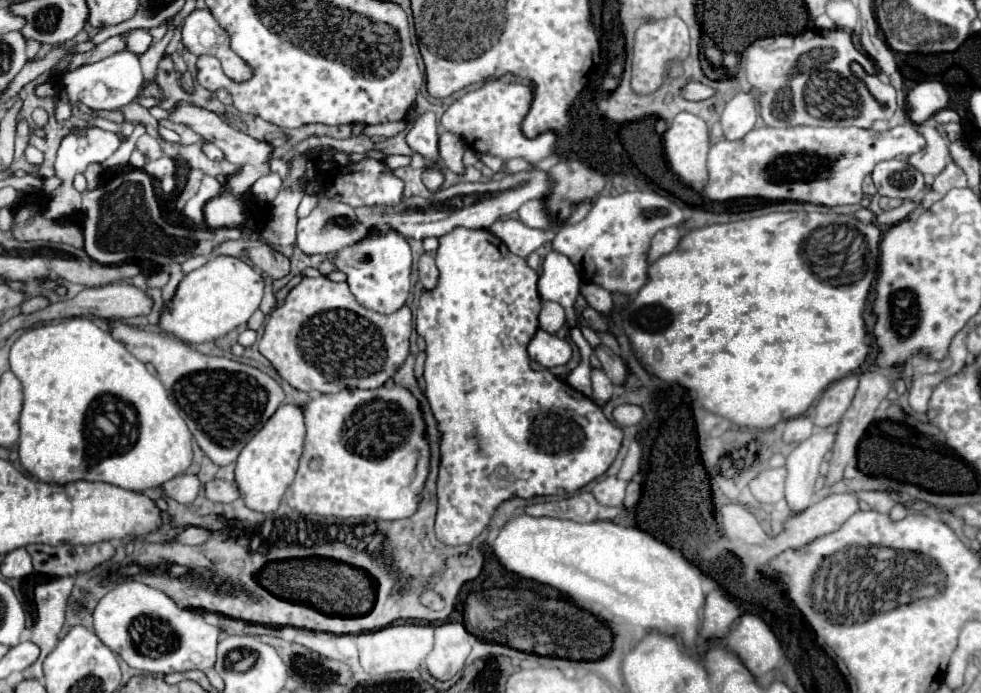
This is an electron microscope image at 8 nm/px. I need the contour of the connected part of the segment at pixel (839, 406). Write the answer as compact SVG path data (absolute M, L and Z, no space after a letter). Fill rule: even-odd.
M854 374L830 384L830 388L824 390L822 398L814 406L816 408L816 426L820 426L820 428L836 426L842 420L844 412L848 410L856 388L858 388L858 378Z

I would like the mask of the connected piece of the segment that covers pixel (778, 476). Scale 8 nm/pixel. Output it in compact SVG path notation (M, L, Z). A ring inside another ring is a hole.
M772 468L772 470L762 470L748 486L758 502L776 504L784 498L784 482L786 482L786 470Z

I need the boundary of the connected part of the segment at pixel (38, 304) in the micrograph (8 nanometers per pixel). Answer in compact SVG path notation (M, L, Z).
M28 298L28 300L22 302L20 312L22 314L32 314L32 312L38 312L38 310L42 310L46 306L48 306L48 300L46 298Z

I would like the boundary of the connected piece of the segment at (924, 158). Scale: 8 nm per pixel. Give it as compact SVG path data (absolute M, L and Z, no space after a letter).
M918 126L918 130L924 134L928 146L926 150L912 154L910 156L910 164L920 170L922 174L930 174L936 176L940 174L946 164L950 162L950 150L948 150L948 140L946 136L936 128L936 126Z

